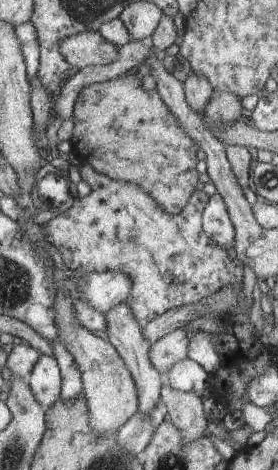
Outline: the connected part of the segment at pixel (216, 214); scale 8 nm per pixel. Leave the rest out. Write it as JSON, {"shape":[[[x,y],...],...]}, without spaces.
{"shape":[[[223,195],[211,196],[203,213],[203,228],[212,241],[223,248],[234,248],[234,224]]]}

